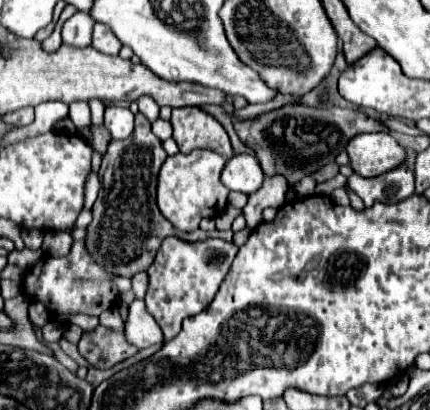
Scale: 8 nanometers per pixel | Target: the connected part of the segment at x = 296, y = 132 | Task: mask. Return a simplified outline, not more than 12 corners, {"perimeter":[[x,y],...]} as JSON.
{"perimeter":[[285,105],[235,121],[265,175],[289,185],[333,163],[357,133],[349,107]]}

